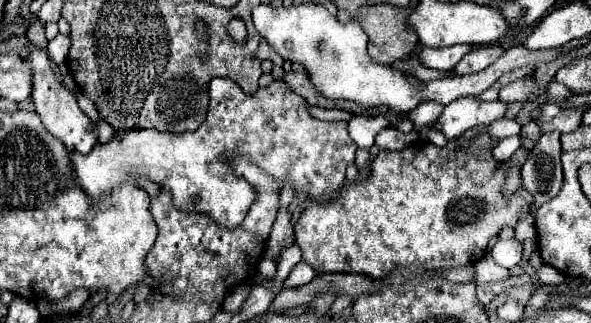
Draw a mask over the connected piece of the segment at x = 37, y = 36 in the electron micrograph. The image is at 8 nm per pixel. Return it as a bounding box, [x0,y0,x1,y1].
[26,23,46,47]

